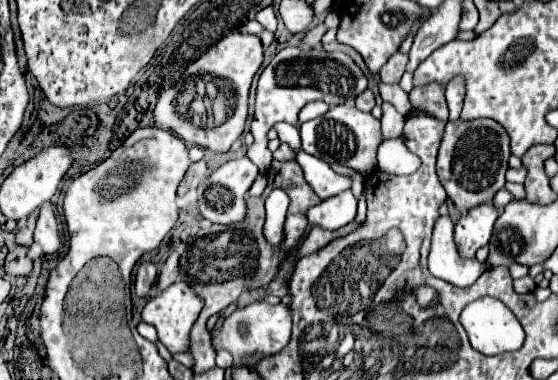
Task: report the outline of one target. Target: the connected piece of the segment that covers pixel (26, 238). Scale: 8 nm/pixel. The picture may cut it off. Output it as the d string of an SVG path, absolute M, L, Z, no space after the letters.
M30 214L28 220L26 220L26 226L16 234L16 244L22 244L22 246L30 246L32 244L32 232L34 232L34 226L36 226L36 218L38 214Z

